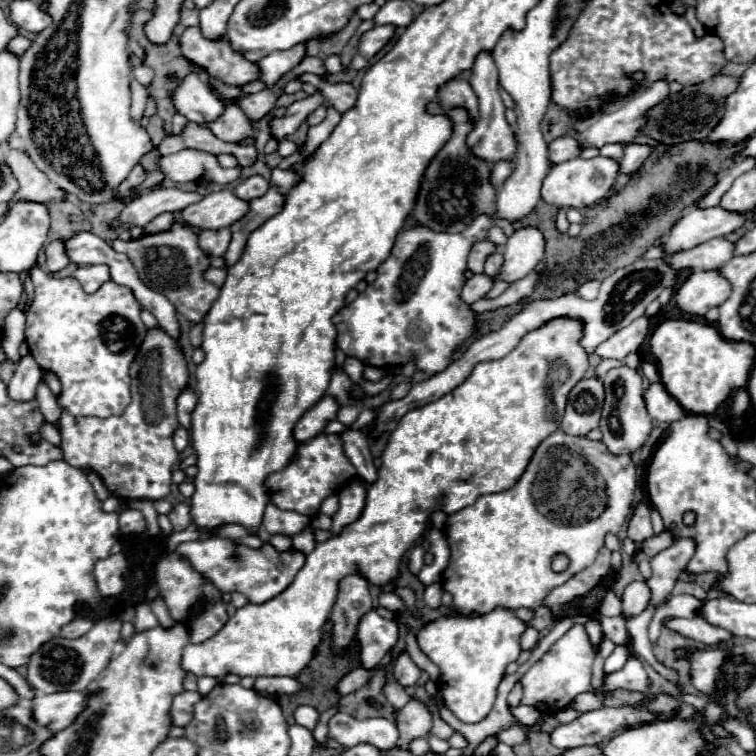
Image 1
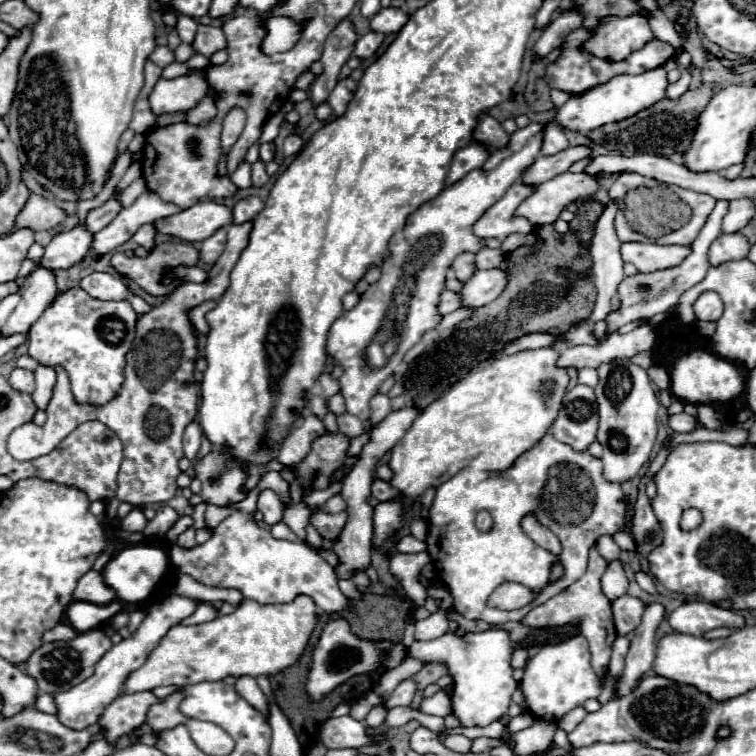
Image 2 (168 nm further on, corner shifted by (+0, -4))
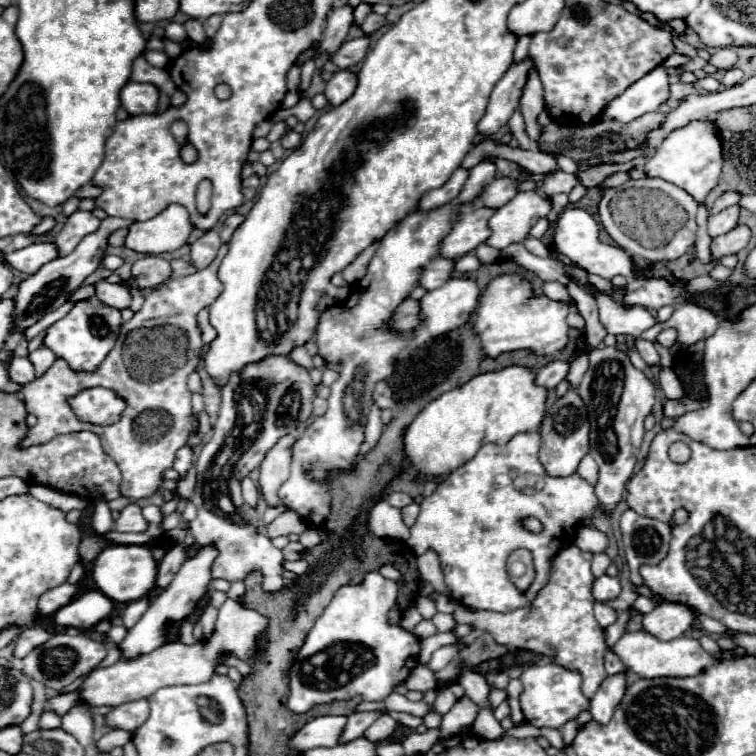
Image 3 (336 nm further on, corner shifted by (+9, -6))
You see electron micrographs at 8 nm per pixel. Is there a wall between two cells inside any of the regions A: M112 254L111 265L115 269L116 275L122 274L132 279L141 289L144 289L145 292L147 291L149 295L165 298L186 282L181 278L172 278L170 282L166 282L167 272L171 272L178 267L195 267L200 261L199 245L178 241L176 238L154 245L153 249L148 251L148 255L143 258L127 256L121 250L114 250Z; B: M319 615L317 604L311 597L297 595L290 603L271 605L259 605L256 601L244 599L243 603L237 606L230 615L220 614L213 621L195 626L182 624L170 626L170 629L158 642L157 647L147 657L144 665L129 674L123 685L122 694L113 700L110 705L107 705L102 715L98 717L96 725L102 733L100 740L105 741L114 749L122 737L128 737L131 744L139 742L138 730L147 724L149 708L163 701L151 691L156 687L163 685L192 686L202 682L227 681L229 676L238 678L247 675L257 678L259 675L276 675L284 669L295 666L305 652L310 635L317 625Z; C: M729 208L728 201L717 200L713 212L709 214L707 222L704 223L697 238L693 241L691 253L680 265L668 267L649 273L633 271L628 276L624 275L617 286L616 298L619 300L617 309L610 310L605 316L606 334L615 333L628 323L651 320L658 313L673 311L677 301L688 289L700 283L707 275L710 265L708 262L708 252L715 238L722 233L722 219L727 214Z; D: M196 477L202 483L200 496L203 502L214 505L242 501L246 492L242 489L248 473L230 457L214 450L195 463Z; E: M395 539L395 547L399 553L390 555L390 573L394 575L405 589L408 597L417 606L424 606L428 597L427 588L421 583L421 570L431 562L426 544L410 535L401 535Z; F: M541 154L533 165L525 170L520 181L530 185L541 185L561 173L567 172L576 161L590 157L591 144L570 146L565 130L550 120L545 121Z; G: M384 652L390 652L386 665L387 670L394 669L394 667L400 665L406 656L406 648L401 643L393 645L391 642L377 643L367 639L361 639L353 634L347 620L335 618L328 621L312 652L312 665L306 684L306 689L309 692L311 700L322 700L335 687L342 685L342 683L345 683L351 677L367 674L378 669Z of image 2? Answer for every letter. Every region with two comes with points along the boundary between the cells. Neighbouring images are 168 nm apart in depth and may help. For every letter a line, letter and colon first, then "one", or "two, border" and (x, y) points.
A: one
B: two, border (150, 690), (130, 693), (123, 692)
C: one
D: one
E: two, border (426, 550), (412, 553), (399, 552)
F: two, border (569, 147), (549, 156), (541, 154)
G: one

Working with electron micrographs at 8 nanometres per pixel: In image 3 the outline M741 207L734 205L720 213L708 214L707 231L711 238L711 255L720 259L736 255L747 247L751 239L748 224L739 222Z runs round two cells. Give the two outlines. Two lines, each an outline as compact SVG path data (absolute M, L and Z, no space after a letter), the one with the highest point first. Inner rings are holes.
M734 205L728 207L720 213L708 214L707 220L707 231L710 238L718 237L719 235L724 235L731 231L736 224L739 224L741 207L739 205Z
M736 224L728 233L711 238L711 255L718 259L726 255L736 255L747 247L751 235L748 224Z

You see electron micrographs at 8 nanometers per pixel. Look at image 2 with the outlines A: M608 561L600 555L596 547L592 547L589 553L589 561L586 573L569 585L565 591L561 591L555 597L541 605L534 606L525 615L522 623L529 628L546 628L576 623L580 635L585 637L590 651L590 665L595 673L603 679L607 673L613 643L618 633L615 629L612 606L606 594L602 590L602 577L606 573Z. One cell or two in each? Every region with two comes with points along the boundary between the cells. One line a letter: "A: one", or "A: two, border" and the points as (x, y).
A: one

